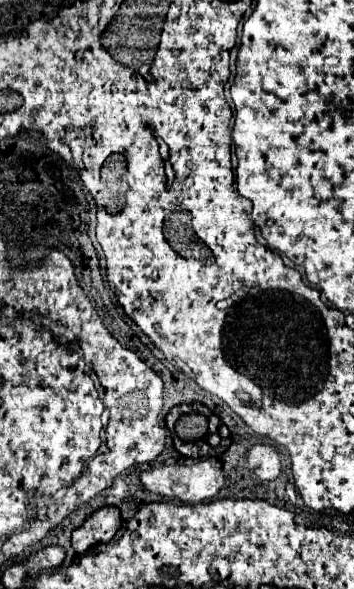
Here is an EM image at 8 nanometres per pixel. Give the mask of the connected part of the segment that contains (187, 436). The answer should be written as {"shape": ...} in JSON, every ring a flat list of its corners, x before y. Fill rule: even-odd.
{"shape":[[184,414,178,418,174,432,180,440,196,442,206,436,208,432,208,418,204,414]]}

